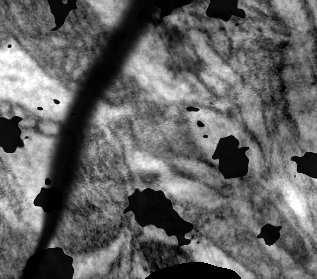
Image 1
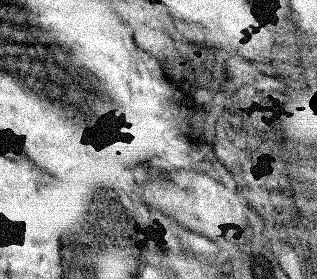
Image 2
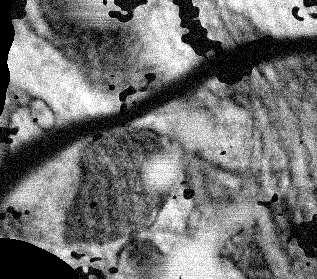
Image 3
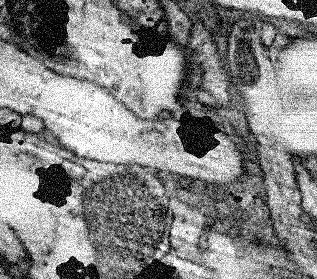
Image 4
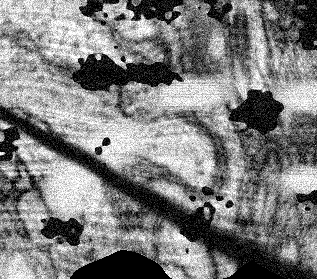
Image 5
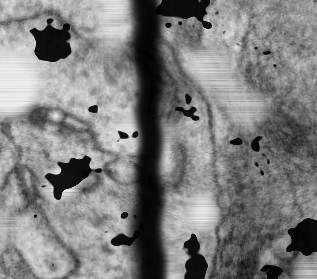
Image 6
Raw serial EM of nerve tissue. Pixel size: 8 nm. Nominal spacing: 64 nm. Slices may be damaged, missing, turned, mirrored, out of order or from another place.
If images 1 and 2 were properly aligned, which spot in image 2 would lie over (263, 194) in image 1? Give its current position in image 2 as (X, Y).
(263, 264)

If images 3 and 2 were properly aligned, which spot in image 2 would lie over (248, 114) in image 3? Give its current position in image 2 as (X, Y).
(212, 181)

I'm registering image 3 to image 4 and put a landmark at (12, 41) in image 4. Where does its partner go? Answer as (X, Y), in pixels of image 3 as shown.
(50, 38)

